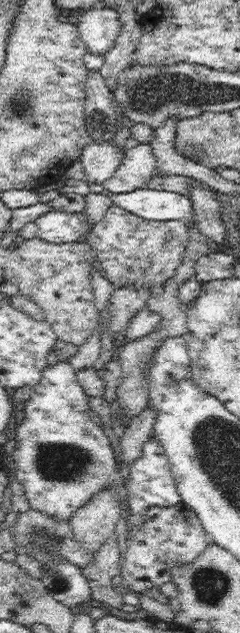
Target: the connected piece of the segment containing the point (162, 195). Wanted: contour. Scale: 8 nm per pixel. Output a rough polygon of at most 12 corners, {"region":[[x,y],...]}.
{"region":[[103,184],[90,192],[145,220],[188,221],[190,197],[137,188],[114,194]]}

